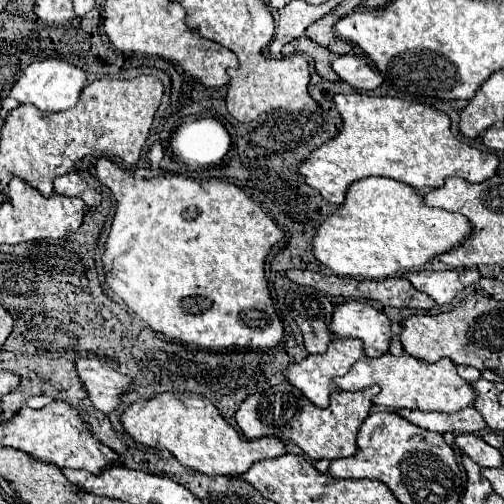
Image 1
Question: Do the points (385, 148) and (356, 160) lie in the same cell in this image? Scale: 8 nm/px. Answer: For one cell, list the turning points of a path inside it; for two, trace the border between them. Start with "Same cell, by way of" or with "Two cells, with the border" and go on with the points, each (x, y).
Same cell, by way of (362, 165)

